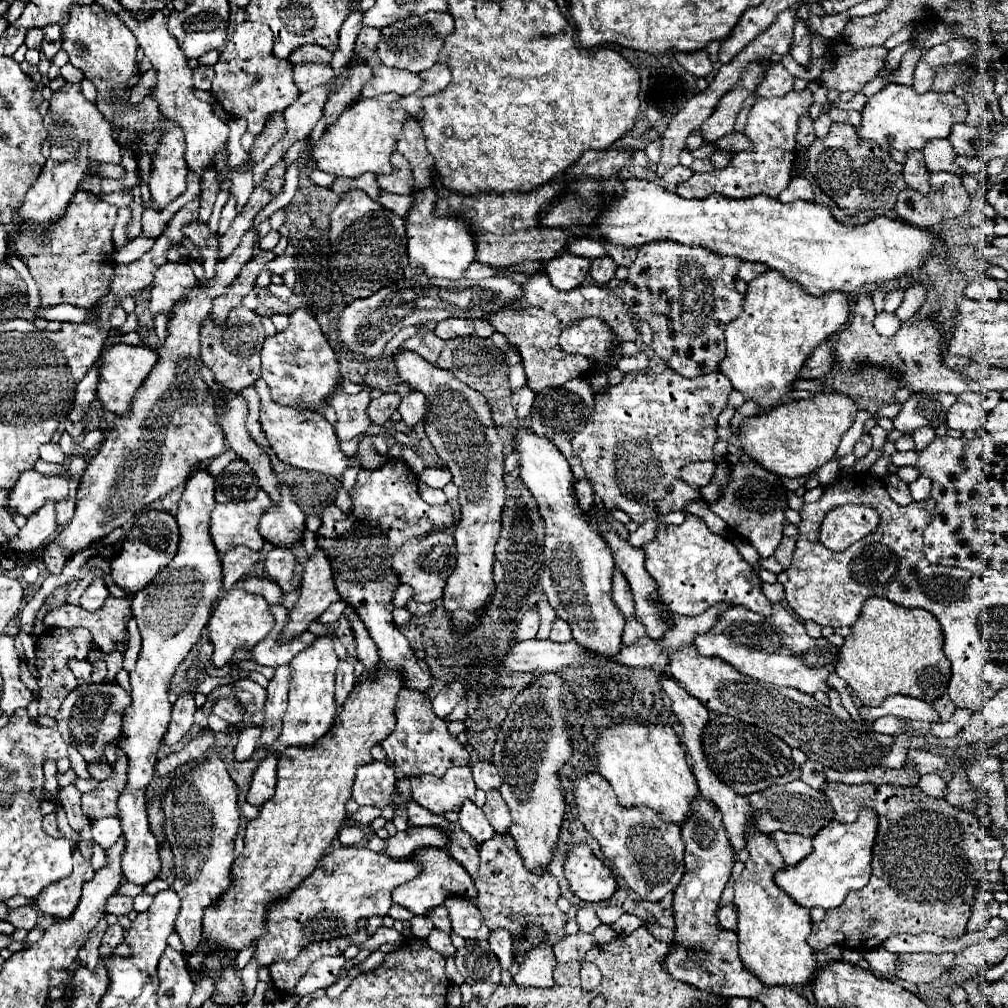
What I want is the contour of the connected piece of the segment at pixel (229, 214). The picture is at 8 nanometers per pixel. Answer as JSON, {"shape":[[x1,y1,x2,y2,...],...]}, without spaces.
{"shape":[[229,197,229,201,225,203,225,207,223,207,223,211,221,211,221,221,219,221,219,233,221,233,221,235,229,229,229,225,233,223,235,217,237,217,237,211,235,211,235,197]]}

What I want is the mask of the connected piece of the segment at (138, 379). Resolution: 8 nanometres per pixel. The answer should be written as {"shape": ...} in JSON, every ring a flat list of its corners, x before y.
{"shape":[[113,345,103,351,103,365,101,365,101,377,97,385,97,397,107,407,107,411,115,415,127,415,131,413,131,401,135,391,143,385,155,363,159,361,159,353,147,345]]}

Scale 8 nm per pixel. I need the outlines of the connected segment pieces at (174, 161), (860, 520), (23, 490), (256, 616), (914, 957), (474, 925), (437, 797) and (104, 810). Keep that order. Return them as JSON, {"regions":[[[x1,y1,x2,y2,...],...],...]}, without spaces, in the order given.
{"regions":[[[163,119,163,141,155,153,155,169,151,171,151,199,157,203,157,209,167,207,171,201,175,201,183,191,187,189,187,165,185,165,185,149,183,149,183,131,173,123]],[[843,505,827,513,819,539,833,551,843,551,861,537,869,535,879,523,875,509,865,505]],[[27,471,19,477,7,497,7,511,11,515,33,515,45,501,63,501,69,497,69,483,63,477,45,477,37,471]],[[231,589,217,605,217,609,213,611,209,623,207,623,207,631,209,631,209,639,215,645,215,653,213,653,213,665,215,667,223,667,227,663,231,663,235,649,251,649,255,647,259,641,263,641,269,631,275,627,275,617,269,611,269,603,259,597,259,595,251,595,245,589]],[[909,953,899,957,901,969,897,973,899,979,905,979,909,983,921,985,939,979,951,965,955,965,955,953,943,953,943,955,925,955,925,953]],[[451,893,445,897,443,907,449,911,449,921,453,931,463,939,487,939,489,929,483,921,479,909,463,895]],[[451,767,443,777,413,777,411,795,425,809,459,811,459,801,475,797,475,783,469,767]],[[117,745,117,761,115,765,111,765,111,775,101,781,91,793,83,793,81,797,81,811,89,821,117,815,117,799,127,783,127,765,127,755]]]}

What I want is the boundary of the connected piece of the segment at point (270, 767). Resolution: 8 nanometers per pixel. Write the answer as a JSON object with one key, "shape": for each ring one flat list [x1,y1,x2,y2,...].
{"shape":[[269,751,267,757,263,757,253,773,251,779,251,787,247,793,247,801,251,805,261,805,263,801,267,801,267,797,271,797,273,789,275,789,275,769,277,769,277,753]]}

